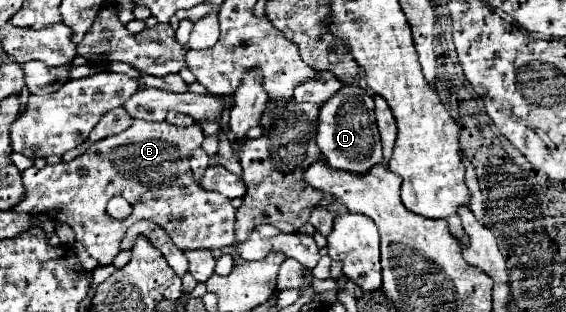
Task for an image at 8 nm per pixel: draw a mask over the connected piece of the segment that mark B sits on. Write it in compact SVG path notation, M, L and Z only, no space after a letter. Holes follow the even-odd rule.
M134 121L126 131L118 135L110 135L86 149L80 157L76 157L70 163L60 163L60 165L46 165L44 169L30 167L22 173L22 181L26 187L26 199L18 205L16 211L44 211L52 221L56 223L66 223L74 229L76 241L86 247L86 251L98 259L100 265L110 265L114 257L122 251L120 241L124 239L126 231L130 225L134 225L140 219L148 219L162 227L174 245L180 251L190 251L190 249L224 249L228 245L234 245L234 207L228 197L222 197L222 193L208 193L204 191L196 181L194 175L190 173L188 165L188 155L192 149L200 147L204 139L204 133L200 127L174 127L170 123L156 123L156 121ZM122 195L126 201L132 205L132 215L126 219L112 219L106 215L106 203Z

